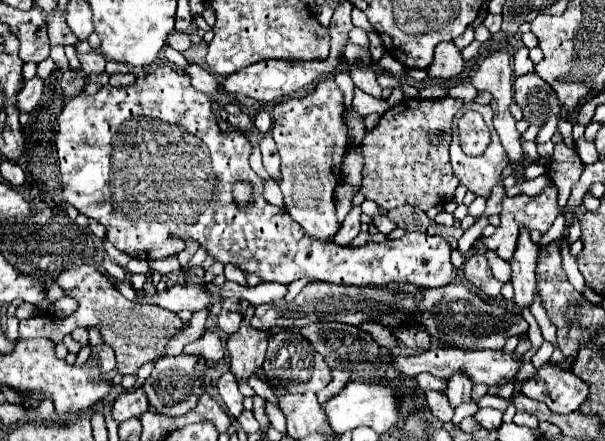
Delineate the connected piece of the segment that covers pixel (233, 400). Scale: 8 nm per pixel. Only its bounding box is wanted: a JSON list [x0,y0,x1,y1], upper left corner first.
[218,372,244,416]

